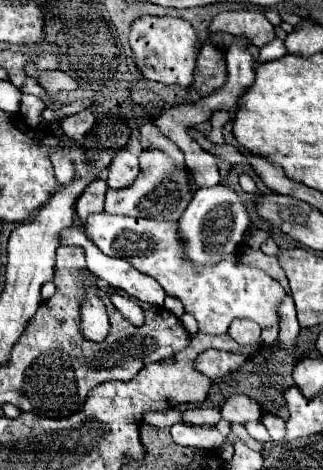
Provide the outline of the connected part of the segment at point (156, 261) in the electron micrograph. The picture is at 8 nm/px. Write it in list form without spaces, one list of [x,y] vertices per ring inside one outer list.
[[[95,213],[87,217],[83,231],[107,257],[129,261],[137,271],[153,277],[167,295],[179,297],[185,305],[185,311],[197,319],[201,333],[227,333],[231,321],[237,317],[257,321],[261,327],[269,327],[279,321],[277,301],[285,297],[285,289],[275,279],[271,279],[261,269],[243,265],[239,261],[239,253],[235,253],[233,257],[225,257],[225,261],[219,261],[213,269],[197,269],[189,265],[185,257],[181,257],[181,243],[177,241],[175,221],[153,221]]]

